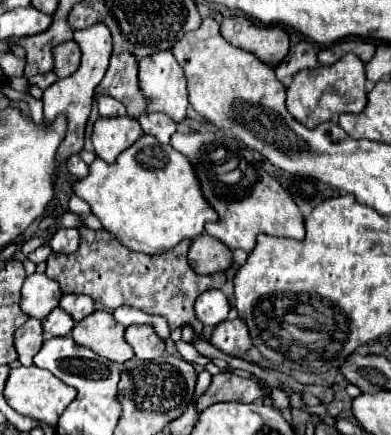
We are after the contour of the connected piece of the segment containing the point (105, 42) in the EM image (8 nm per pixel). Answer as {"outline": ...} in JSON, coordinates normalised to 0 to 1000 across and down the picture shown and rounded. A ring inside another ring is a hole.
{"outline":[[[248,51],[217,69],[197,69],[192,87],[187,87],[207,115],[207,147],[197,156],[192,170],[182,170],[176,179],[146,184],[141,193],[130,193],[115,211],[110,211],[110,257],[115,257],[115,280],[136,280],[146,271],[146,262],[171,262],[176,276],[176,299],[166,322],[151,336],[146,349],[146,372],[171,368],[176,359],[197,354],[212,345],[212,308],[217,308],[217,280],[233,262],[233,244],[238,244],[238,221],[243,221],[243,202],[248,193],[263,184],[274,152],[279,152],[279,133],[284,133],[284,74],[274,69],[274,60],[263,51]]]}

